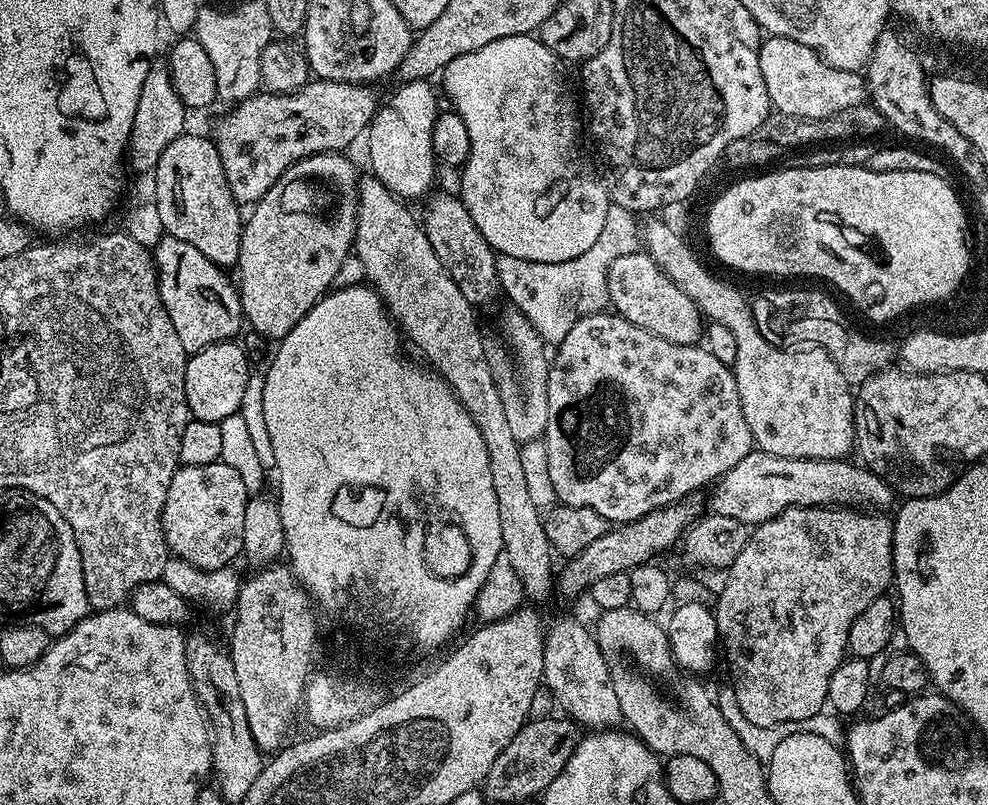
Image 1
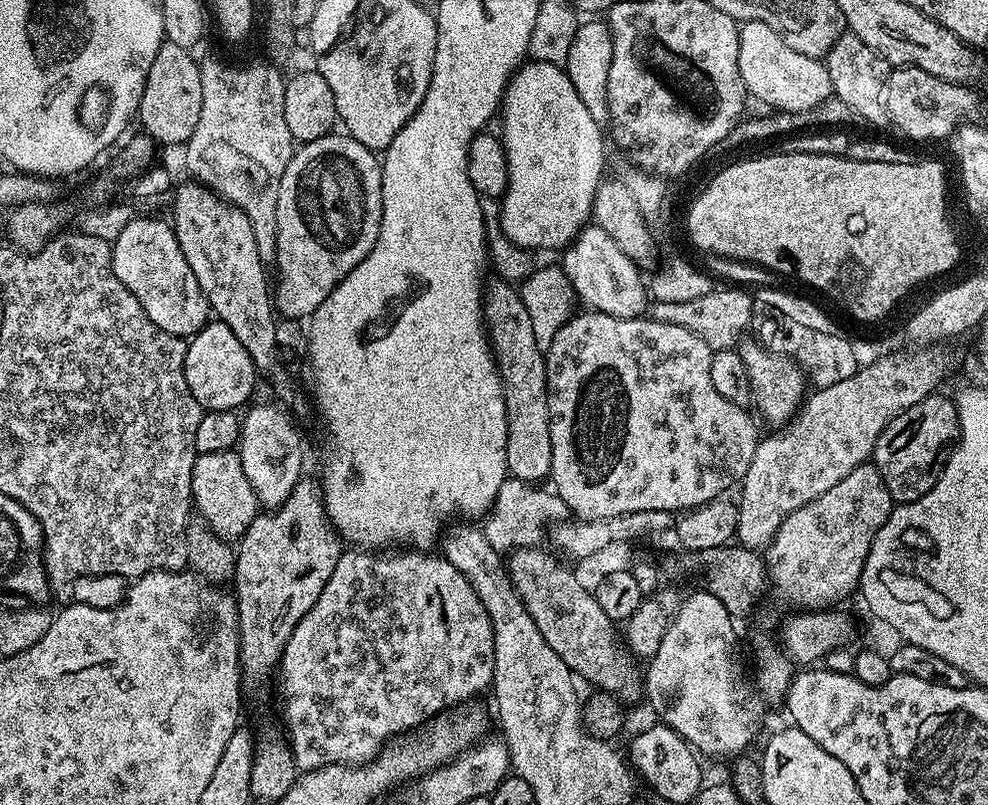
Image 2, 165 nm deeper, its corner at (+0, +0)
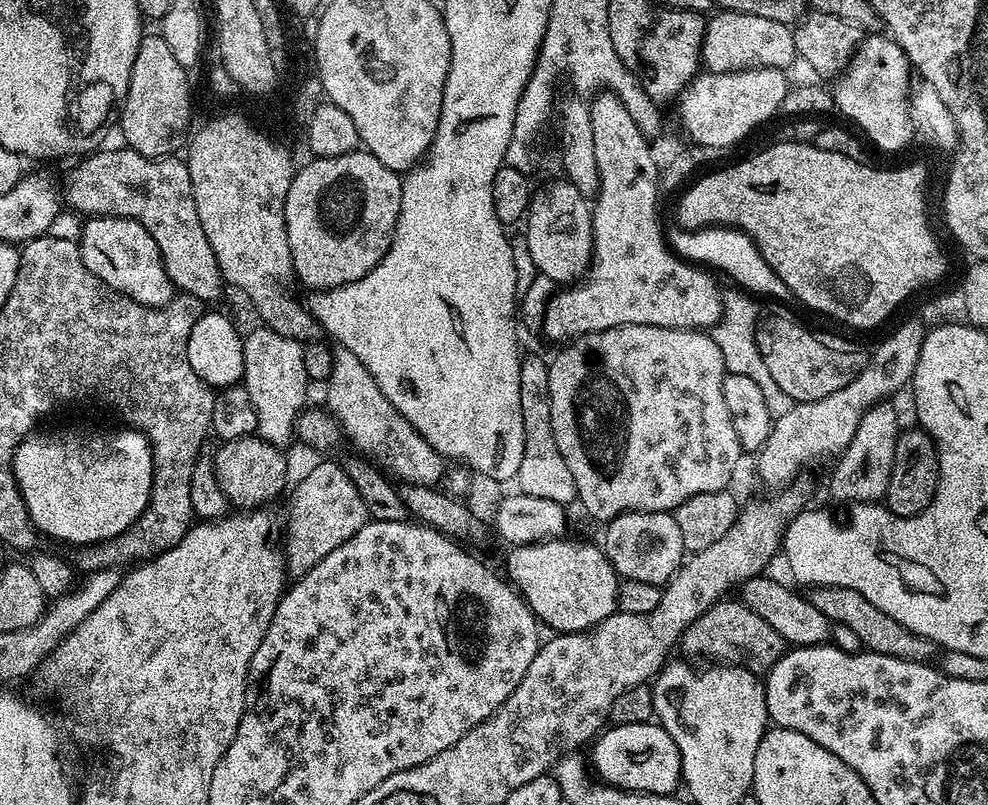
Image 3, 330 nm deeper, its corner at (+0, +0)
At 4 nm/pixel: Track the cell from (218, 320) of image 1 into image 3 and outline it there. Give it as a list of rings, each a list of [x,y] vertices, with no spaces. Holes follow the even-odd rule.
[[[93,216],[83,221],[78,237],[82,262],[90,274],[94,274],[106,286],[130,297],[134,302],[151,308],[168,303],[174,295],[174,287],[167,276],[162,254],[154,238],[138,220],[126,217]]]

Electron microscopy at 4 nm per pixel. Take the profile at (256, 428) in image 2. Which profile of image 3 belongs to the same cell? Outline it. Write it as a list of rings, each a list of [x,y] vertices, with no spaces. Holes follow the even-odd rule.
[[[259,326],[243,337],[244,379],[242,381],[250,402],[256,411],[256,432],[261,440],[277,446],[293,442],[296,436],[296,420],[309,403],[310,381],[306,374],[301,341],[278,334],[267,326]]]

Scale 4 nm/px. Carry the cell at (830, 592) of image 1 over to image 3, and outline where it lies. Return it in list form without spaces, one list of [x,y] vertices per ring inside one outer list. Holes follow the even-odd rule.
[[[881,402],[867,408],[862,414],[858,430],[854,430],[850,446],[846,446],[846,450],[835,461],[836,469],[828,484],[833,498],[841,500],[845,506],[883,501],[892,481],[894,450],[901,431],[900,416],[892,402]]]

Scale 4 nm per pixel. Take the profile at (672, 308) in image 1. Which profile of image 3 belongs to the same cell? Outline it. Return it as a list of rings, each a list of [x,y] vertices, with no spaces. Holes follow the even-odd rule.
[[[559,178],[545,188],[538,187],[531,193],[524,235],[522,241],[528,247],[529,254],[534,260],[539,275],[545,280],[553,280],[556,286],[568,286],[577,278],[587,273],[588,265],[592,263],[592,210],[589,197],[578,190],[566,178]]]

